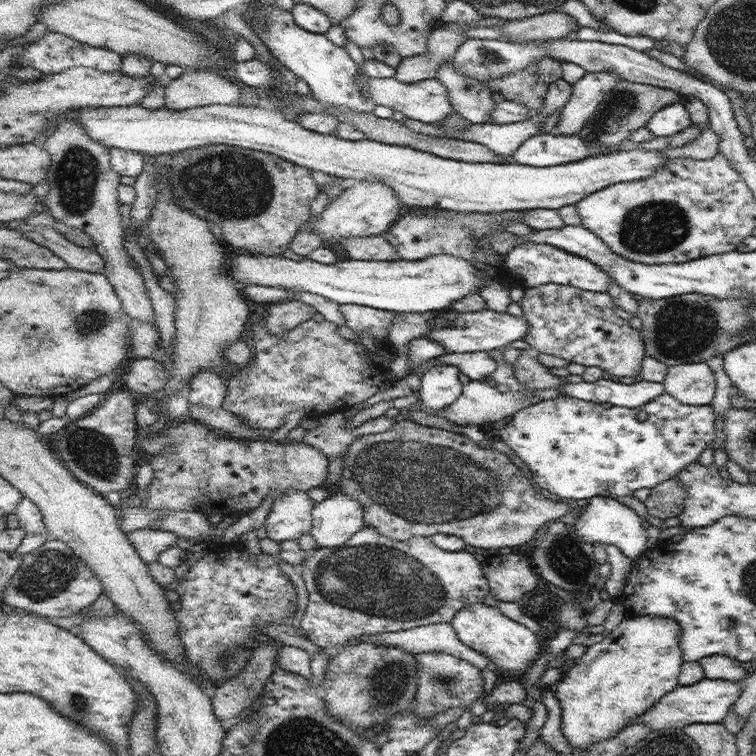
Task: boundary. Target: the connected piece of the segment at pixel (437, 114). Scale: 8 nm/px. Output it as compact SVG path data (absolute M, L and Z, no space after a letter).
M359 74L355 78L355 84L361 88L363 94L369 94L369 98L375 100L375 106L377 104L387 106L391 110L401 112L407 120L417 120L421 124L439 126L439 122L443 122L453 112L453 106L447 96L447 88L443 86L443 82L439 78L429 78L429 80L405 84L395 78L367 78L367 76Z

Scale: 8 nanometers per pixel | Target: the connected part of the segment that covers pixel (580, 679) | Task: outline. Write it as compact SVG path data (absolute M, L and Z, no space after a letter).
M629 616L605 638L585 650L563 678L553 686L563 718L561 732L567 744L577 750L587 750L599 742L611 740L625 726L631 726L667 692L679 686L683 654L679 648L681 628L673 620L657 616Z

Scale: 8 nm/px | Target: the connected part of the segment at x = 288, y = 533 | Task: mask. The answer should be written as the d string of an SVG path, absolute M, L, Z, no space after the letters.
M289 488L273 500L265 520L267 538L277 544L283 540L299 540L311 530L311 510L315 502L301 490Z

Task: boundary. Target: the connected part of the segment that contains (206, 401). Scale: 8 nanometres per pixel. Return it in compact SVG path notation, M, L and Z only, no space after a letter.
M201 370L197 372L191 380L189 380L189 404L193 406L201 406L209 412L217 412L221 410L221 404L227 396L227 386L223 376L219 376L217 372Z

